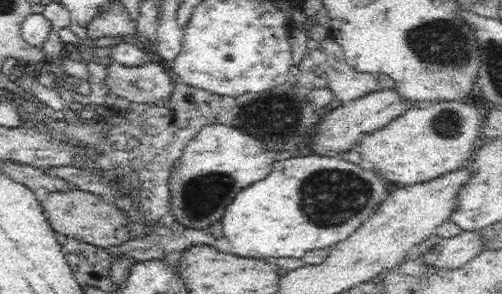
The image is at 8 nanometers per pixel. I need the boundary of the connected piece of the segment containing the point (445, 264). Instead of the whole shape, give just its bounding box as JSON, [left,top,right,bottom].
[420,230,483,269]

